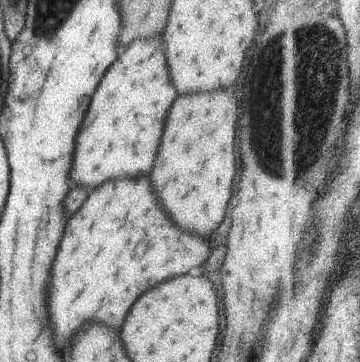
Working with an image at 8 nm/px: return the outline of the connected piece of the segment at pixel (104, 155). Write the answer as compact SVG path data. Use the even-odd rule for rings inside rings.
M161 35L133 39L105 71L91 97L73 145L71 177L67 177L71 186L79 185L90 191L109 179L149 175L163 131L165 113L175 95L175 87L167 77Z

